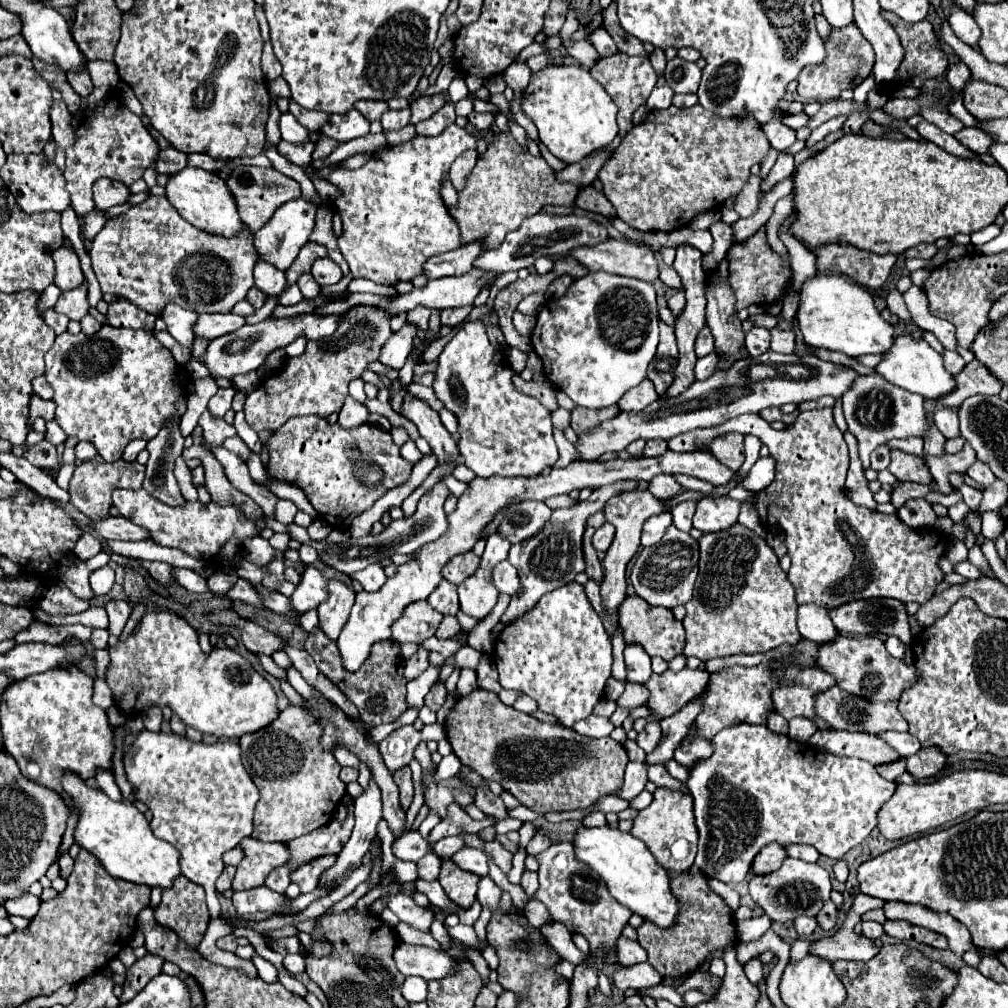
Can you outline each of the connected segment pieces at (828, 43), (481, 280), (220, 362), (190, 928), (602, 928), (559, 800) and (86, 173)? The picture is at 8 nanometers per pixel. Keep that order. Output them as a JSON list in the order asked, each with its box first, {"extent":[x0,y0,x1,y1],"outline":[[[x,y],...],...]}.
[{"extent":[797,22,875,104],"outline":[[[851,22],[843,28],[831,28],[831,34],[823,42],[825,42],[825,50],[827,50],[823,64],[803,68],[803,72],[797,78],[799,96],[805,100],[817,100],[821,104],[827,100],[839,98],[839,92],[843,92],[847,88],[857,88],[863,82],[863,78],[871,72],[873,62],[875,62],[873,48],[871,48],[871,44],[867,44],[867,40],[863,40],[855,22]]]},{"extent":[385,272,497,314],"outline":[[[467,272],[455,278],[439,278],[431,280],[425,288],[413,288],[409,294],[399,294],[391,308],[385,308],[387,314],[399,314],[403,310],[411,310],[419,304],[427,308],[457,308],[457,306],[473,306],[473,300],[481,292],[485,284],[493,284],[497,274],[483,272]]]},{"extent":[203,314,339,380],"outline":[[[303,314],[303,316],[295,316],[295,318],[267,318],[267,320],[253,324],[253,326],[245,324],[237,332],[231,332],[223,338],[211,340],[207,350],[205,350],[203,364],[213,378],[231,380],[237,374],[247,374],[251,370],[257,370],[269,352],[273,352],[277,348],[285,348],[287,344],[291,344],[301,334],[305,334],[309,340],[319,340],[319,338],[331,336],[337,328],[337,320],[339,320],[339,316]]]},{"extent":[155,874,209,946],"outline":[[[183,874],[177,876],[175,884],[163,890],[163,900],[155,910],[155,920],[175,930],[187,944],[197,946],[209,924],[203,888],[199,888],[199,884],[191,884]]]},{"extent":[535,842,631,950],"outline":[[[559,842],[549,846],[545,852],[537,856],[539,860],[539,890],[535,892],[535,900],[543,902],[551,914],[553,922],[561,922],[567,926],[567,930],[583,934],[591,950],[605,946],[609,950],[615,950],[615,942],[623,930],[623,926],[629,922],[631,910],[623,908],[609,892],[603,880],[591,872],[591,868],[585,868],[581,862],[575,860],[573,844],[571,842]]]},{"extent":[445,688,629,814],"outline":[[[481,688],[457,700],[457,706],[447,716],[445,732],[453,746],[453,752],[463,764],[477,770],[485,780],[499,782],[521,802],[521,806],[527,806],[529,810],[539,814],[589,808],[597,798],[617,794],[623,786],[623,772],[629,762],[623,744],[615,742],[611,736],[589,738],[561,724],[539,722],[531,714],[519,712],[513,706],[505,706],[495,692]]]},{"extent":[63,94,159,216],"outline":[[[115,94],[105,96],[91,118],[81,120],[77,134],[79,134],[77,144],[65,152],[67,168],[63,176],[67,180],[67,190],[71,194],[71,206],[79,216],[85,216],[93,208],[91,186],[95,180],[107,176],[129,186],[131,182],[143,176],[143,172],[155,162],[159,154],[159,144],[143,126],[141,118],[135,116]]]}]

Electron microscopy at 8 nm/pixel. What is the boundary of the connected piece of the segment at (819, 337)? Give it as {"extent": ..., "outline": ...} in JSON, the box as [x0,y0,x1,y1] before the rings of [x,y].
{"extent":[795,274,895,356],"outline":[[[815,274],[807,278],[799,290],[795,320],[809,346],[837,350],[847,356],[883,354],[893,344],[895,336],[893,326],[885,322],[875,308],[871,294],[841,274]]]}

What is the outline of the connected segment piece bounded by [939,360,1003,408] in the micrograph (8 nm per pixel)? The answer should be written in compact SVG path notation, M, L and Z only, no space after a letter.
M973 360L969 362L957 376L957 386L955 392L949 392L947 396L939 398L939 404L949 406L949 408L959 408L965 398L975 396L975 394L999 394L1003 384L991 376L991 372L979 362Z

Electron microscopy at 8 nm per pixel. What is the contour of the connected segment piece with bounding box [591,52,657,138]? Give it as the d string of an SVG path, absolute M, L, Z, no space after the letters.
M617 52L607 58L599 58L599 62L591 68L591 74L595 80L603 84L603 88L609 92L613 102L619 106L617 122L619 122L619 136L627 136L633 128L633 112L643 106L657 82L657 74L649 62L649 56L627 56L623 52Z

